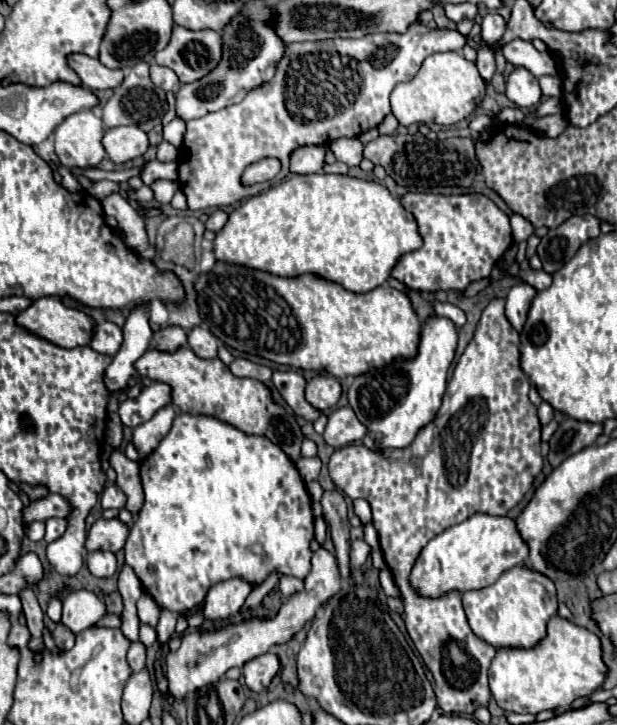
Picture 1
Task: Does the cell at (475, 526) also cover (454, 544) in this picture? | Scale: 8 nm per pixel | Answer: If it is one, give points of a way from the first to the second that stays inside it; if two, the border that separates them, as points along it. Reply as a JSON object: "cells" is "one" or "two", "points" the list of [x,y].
{"cells":"one","points":[[468,539]]}

